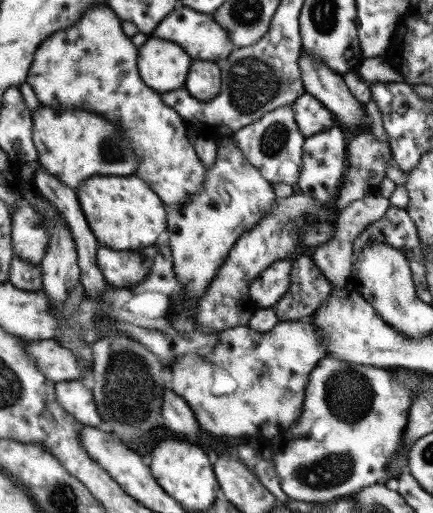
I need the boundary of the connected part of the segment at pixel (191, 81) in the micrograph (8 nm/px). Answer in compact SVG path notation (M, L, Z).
M193 61L185 79L185 89L195 101L209 101L219 93L219 67L209 61Z

